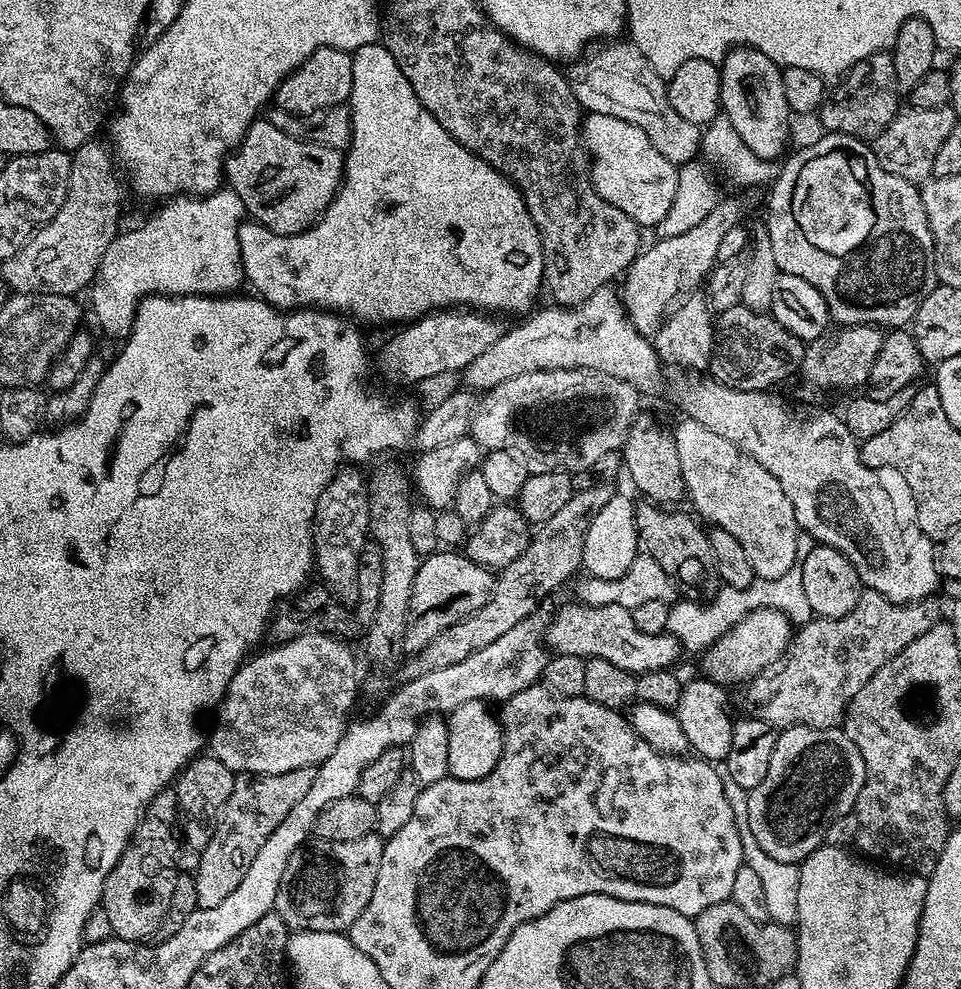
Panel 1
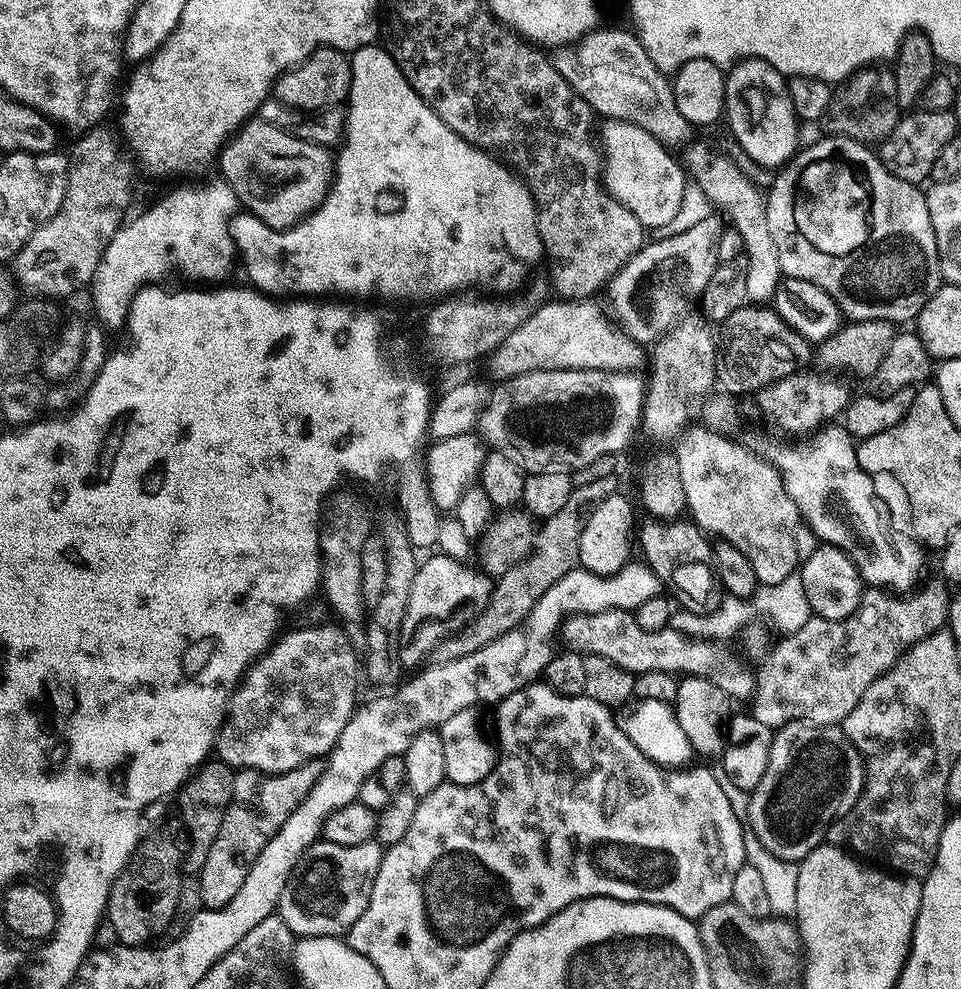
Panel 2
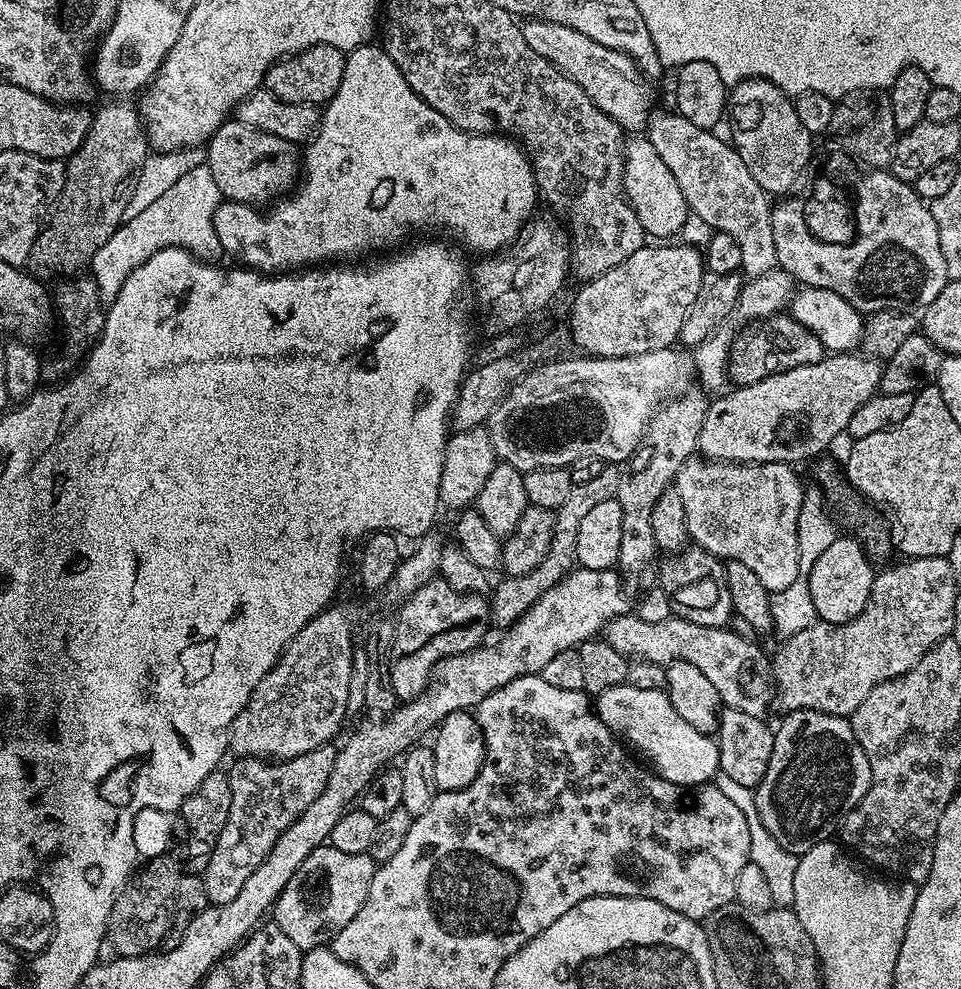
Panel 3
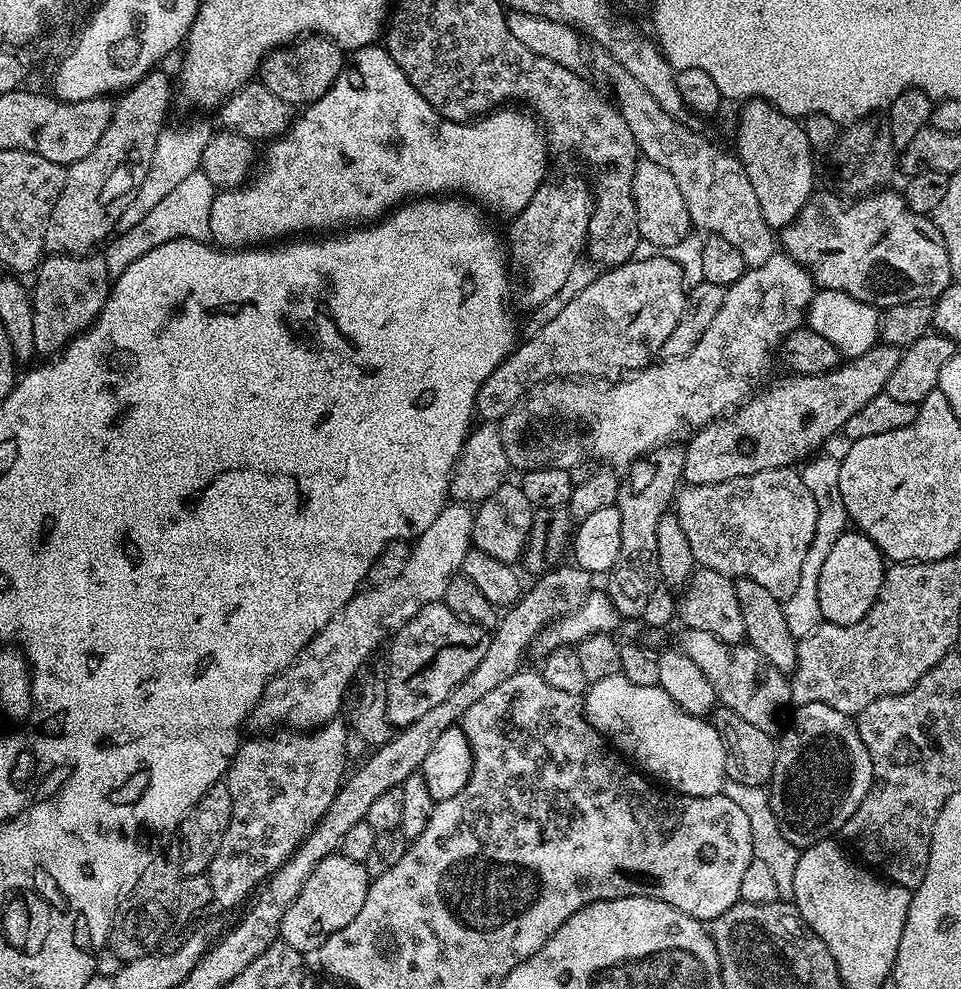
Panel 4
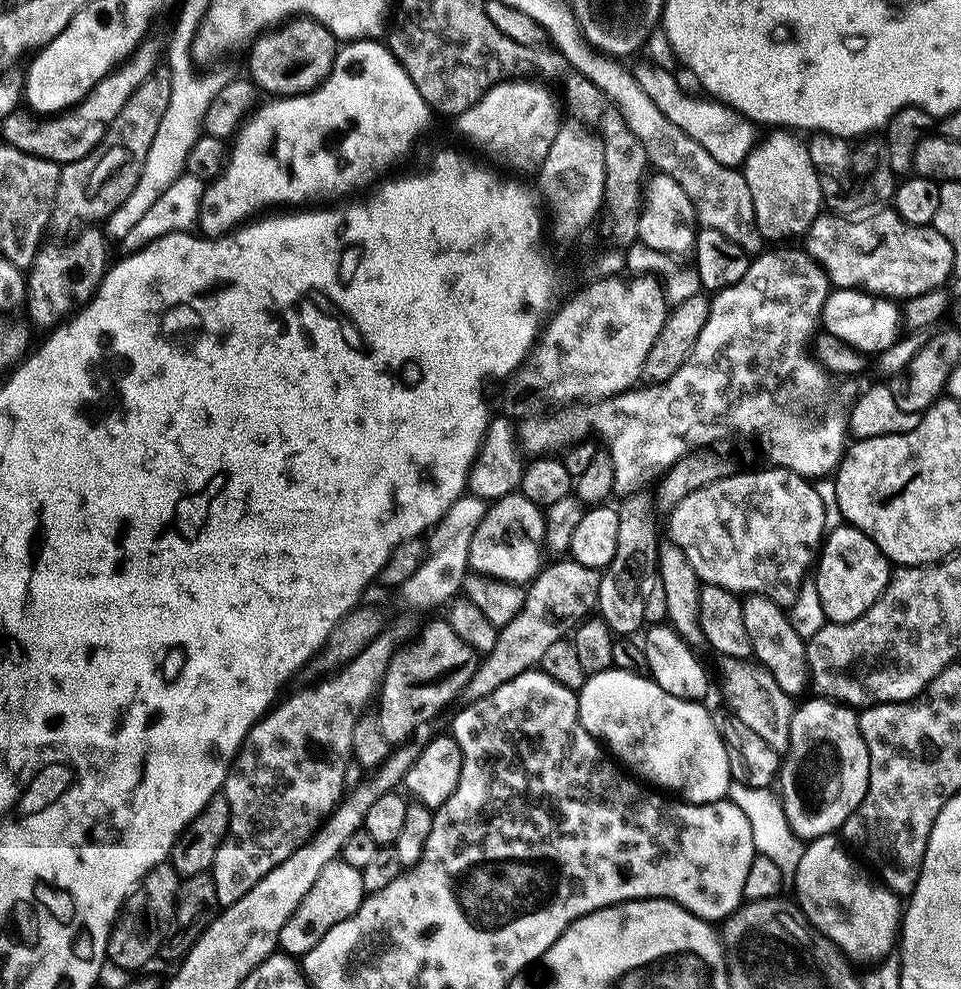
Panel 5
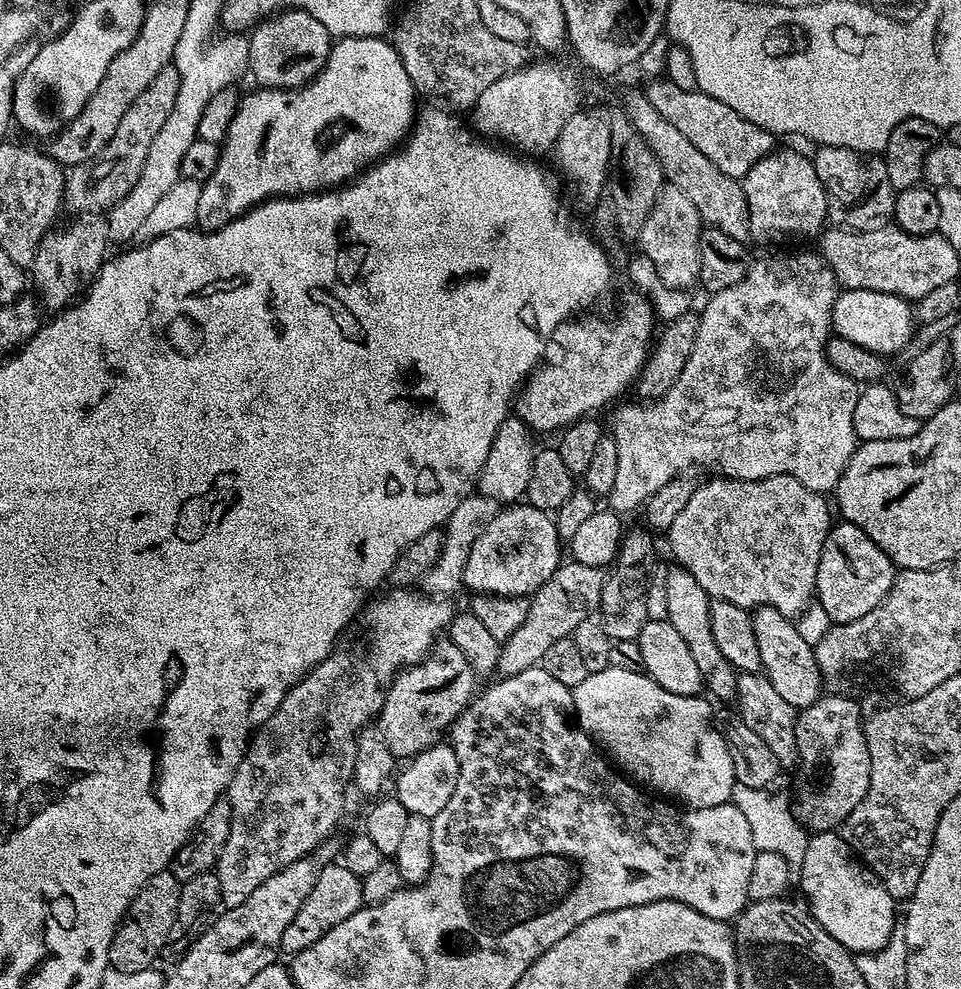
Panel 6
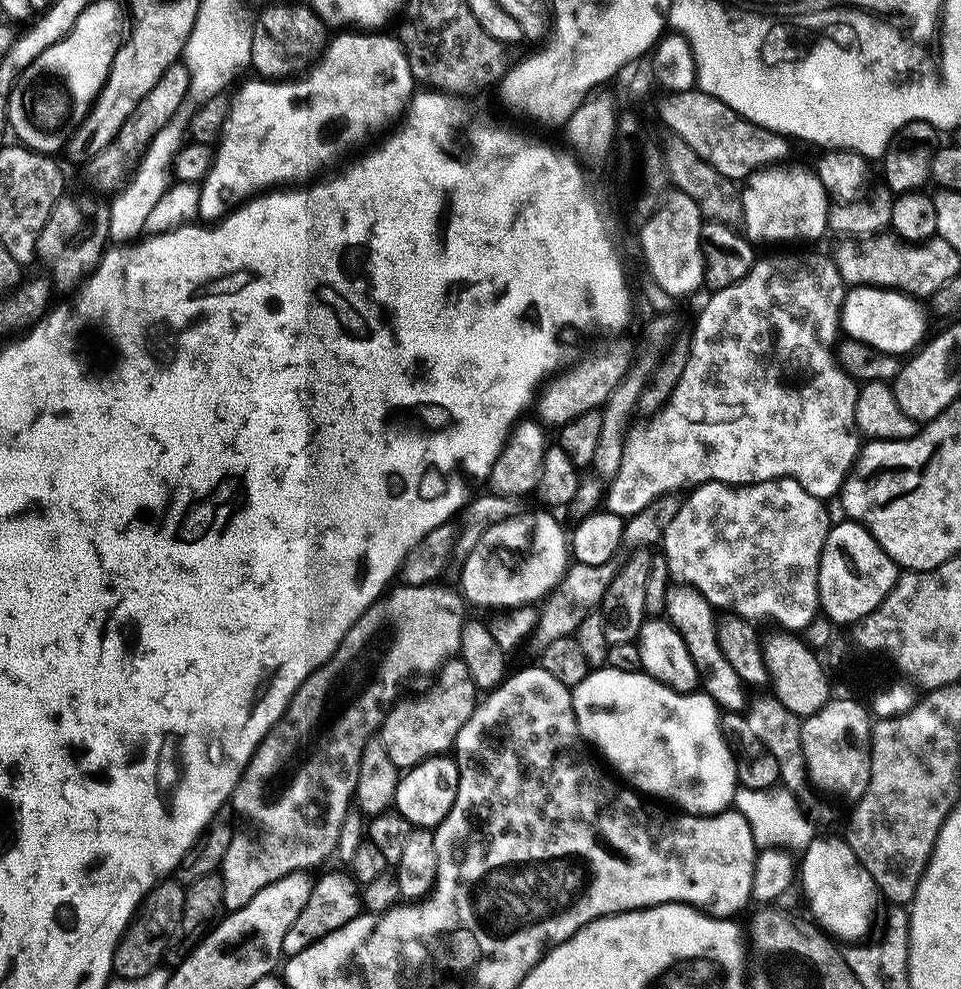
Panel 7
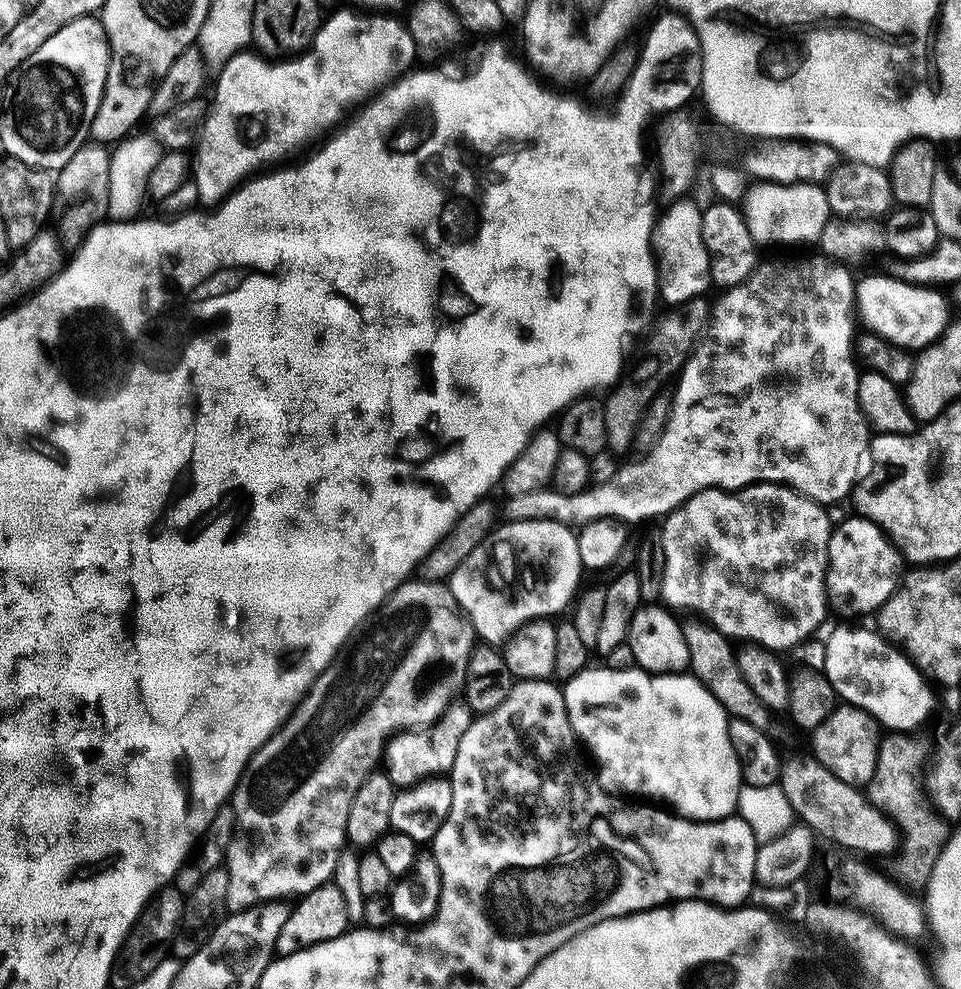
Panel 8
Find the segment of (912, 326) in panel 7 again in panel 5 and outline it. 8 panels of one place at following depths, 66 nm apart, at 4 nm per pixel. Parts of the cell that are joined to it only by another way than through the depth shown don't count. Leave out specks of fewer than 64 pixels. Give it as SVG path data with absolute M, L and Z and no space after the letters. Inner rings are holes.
M838 288L829 291L820 315L820 323L823 331L829 332L831 336L846 342L859 352L879 354L897 341L902 328L902 312L891 299L873 296L871 292L854 288Z

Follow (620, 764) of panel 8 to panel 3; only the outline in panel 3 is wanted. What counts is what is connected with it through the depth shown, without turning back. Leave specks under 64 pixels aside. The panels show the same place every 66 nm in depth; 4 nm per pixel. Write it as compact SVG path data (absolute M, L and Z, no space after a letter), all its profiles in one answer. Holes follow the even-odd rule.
M625 682L595 697L594 711L629 749L641 752L639 755L663 780L694 788L707 785L720 771L719 743L709 733L694 730L690 722L685 722L674 710L667 691L634 690Z

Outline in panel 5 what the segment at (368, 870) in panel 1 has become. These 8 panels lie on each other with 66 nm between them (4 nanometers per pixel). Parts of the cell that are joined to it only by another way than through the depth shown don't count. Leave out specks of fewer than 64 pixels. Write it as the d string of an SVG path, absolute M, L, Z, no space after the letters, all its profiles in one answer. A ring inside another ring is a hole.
M339 858L322 866L322 874L318 874L318 879L315 880L314 886L310 886L306 898L298 902L298 910L294 910L286 926L282 926L279 951L302 958L307 952L314 950L314 946L318 946L322 938L326 938L326 933L333 926L338 926L338 922L346 922L346 918L356 913L358 906L362 906L365 895L361 869L350 866Z

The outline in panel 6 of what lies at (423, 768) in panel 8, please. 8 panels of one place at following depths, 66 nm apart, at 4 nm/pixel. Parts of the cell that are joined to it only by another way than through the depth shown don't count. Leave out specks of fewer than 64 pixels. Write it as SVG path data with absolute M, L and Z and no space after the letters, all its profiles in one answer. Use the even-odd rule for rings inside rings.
M451 642L437 643L427 658L409 663L397 672L378 717L380 737L390 746L393 757L411 758L432 744L441 743L440 735L456 723L466 707L465 701L473 695L472 680L474 673L466 654Z

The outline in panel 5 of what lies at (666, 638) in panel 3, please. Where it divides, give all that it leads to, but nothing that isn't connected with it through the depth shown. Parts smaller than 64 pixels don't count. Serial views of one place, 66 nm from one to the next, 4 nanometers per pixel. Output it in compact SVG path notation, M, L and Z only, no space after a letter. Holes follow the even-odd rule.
M723 657L724 700L727 711L733 712L754 734L759 734L778 753L785 753L790 742L790 718L794 707L793 697L786 694L784 684L776 672L771 672L757 664L755 659Z

